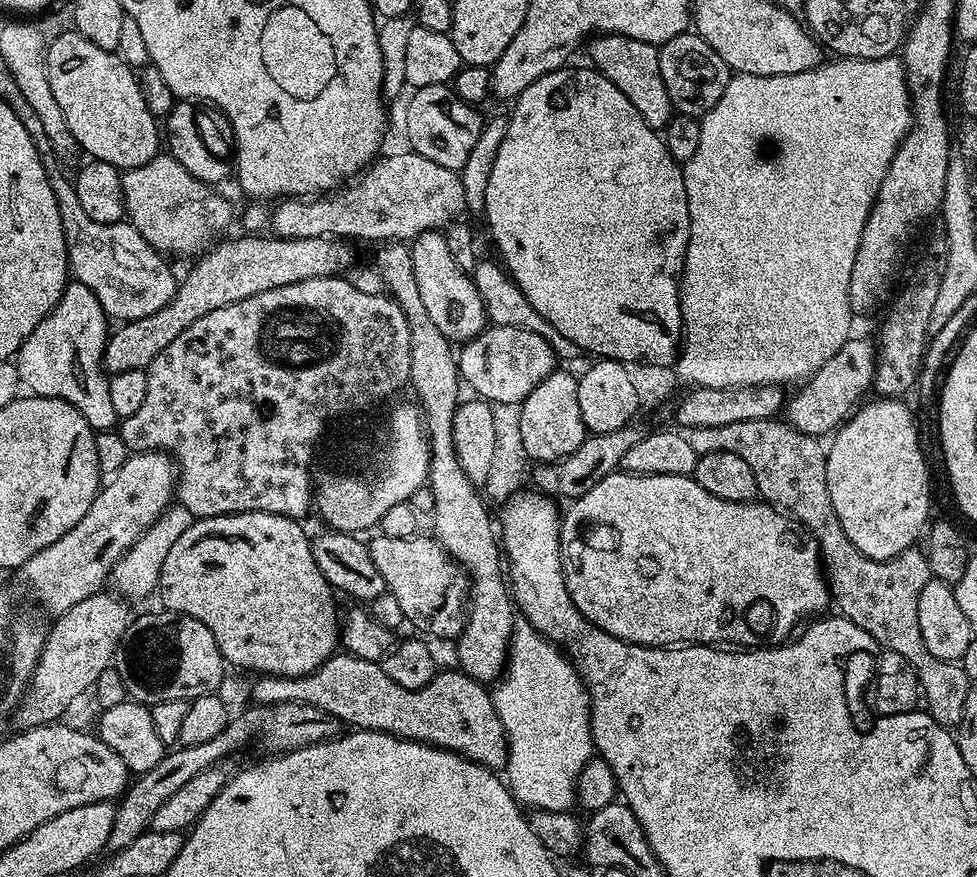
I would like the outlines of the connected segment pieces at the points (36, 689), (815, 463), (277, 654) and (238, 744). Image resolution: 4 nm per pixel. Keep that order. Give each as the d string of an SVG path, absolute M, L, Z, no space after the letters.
M101 590L90 598L82 598L78 606L59 613L47 629L44 649L28 686L10 717L13 729L37 728L39 724L54 724L83 692L91 693L102 670L113 667L124 642L124 635L132 623L133 613L128 613L127 599Z
M778 418L730 422L730 426L717 428L689 428L684 432L684 437L697 457L711 452L733 452L744 459L754 474L758 496L791 517L815 540L826 587L834 604L836 600L840 607L837 608L839 615L862 626L862 630L866 630L866 634L870 634L881 649L902 654L902 658L906 658L916 672L923 703L924 700L928 703L928 715L943 728L955 729L961 717L959 711L952 712L952 707L958 704L957 669L947 660L934 658L922 642L922 630L918 630L918 598L930 579L928 558L916 546L908 547L889 560L864 556L854 547L834 514L830 490L826 490L825 445L817 437L802 434Z
M235 512L232 516L206 516L197 519L184 531L182 538L174 542L170 554L166 554L166 562L162 564L158 593L165 609L169 612L179 612L181 616L189 616L202 622L214 634L214 642L218 642L220 652L229 665L237 664L240 668L249 668L252 674L265 676L305 676L322 662L337 655L342 644L342 616L336 613L336 596L325 569L320 569L317 553L312 550L312 540L304 533L304 528L299 519L291 516L279 516L269 512Z
M262 704L251 707L246 709L241 716L233 715L229 719L226 730L210 738L210 742L176 746L165 751L162 762L158 762L154 770L139 773L129 783L124 795L119 797L114 830L110 830L108 848L112 852L118 852L130 846L134 838L149 831L158 806L165 804L184 783L190 782L190 778L195 778L196 775L202 774L202 770L219 764L222 760L235 757L235 752L239 748L246 747L251 740L257 740L268 751L265 753L283 754L311 744L320 744L324 740L331 740L338 732L336 717L310 704Z

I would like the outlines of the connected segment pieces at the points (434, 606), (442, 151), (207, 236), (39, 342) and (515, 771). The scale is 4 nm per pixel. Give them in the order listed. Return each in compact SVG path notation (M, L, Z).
M421 534L412 536L403 545L404 561L396 560L401 541L379 538L370 544L370 555L384 575L384 583L402 602L402 610L409 617L428 620L428 628L436 636L455 641L464 631L466 601L470 596L470 576L435 539Z
M448 84L422 86L411 93L408 105L404 108L404 132L408 135L407 147L411 151L422 154L422 158L430 158L430 162L438 162L438 166L446 166L459 172L466 165L470 150L474 149L485 121L473 105L462 102L458 98L455 87Z
M156 156L146 166L127 169L123 177L127 219L146 242L161 254L173 252L176 256L199 257L205 250L213 247L214 241L221 235L219 232L232 220L231 202L226 197L219 196L215 187L198 182L198 178L194 178L194 174L190 174L190 170L186 170L186 166L182 166L182 162L178 162L173 156Z
M70 282L54 310L38 322L34 334L22 342L14 357L20 383L31 395L70 402L96 432L107 432L118 424L110 398L110 376L104 370L104 347L110 335L108 325L110 320L94 290L82 283Z
M517 619L506 671L490 693L508 738L506 783L512 797L532 810L567 812L576 804L578 774L594 756L592 710L580 673L555 646L527 619Z

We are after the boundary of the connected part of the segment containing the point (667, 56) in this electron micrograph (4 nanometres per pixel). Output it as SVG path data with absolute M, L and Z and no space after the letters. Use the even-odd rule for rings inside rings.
M689 30L659 45L662 82L670 94L673 109L681 116L702 118L722 98L730 79L730 70L714 50L695 31Z

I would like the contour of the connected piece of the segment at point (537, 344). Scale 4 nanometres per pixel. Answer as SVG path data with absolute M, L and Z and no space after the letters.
M492 324L469 340L458 352L460 379L473 388L479 399L492 406L519 406L550 373L557 371L558 359L546 340L528 330Z

